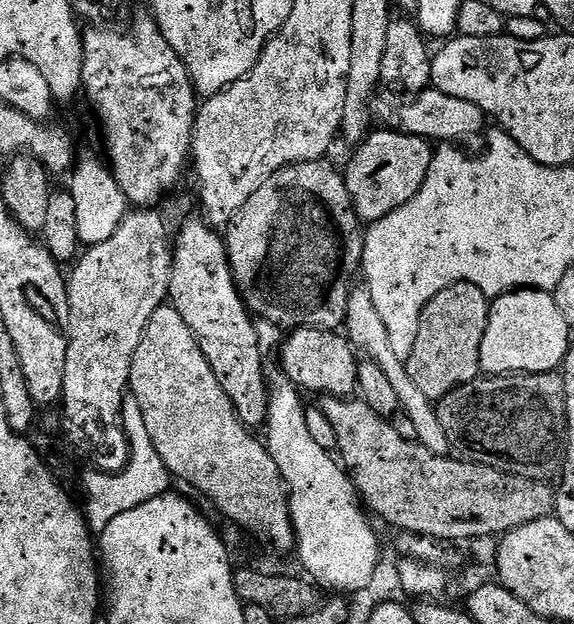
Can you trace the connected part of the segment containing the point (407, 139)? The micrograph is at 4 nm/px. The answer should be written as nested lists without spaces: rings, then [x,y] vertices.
[[[383,129],[373,130],[362,143],[355,148],[348,168],[342,174],[346,189],[352,194],[352,204],[356,216],[365,224],[377,223],[382,217],[394,213],[406,205],[422,189],[426,173],[430,173],[430,161],[434,147],[429,140],[417,135],[406,135],[403,131]]]

